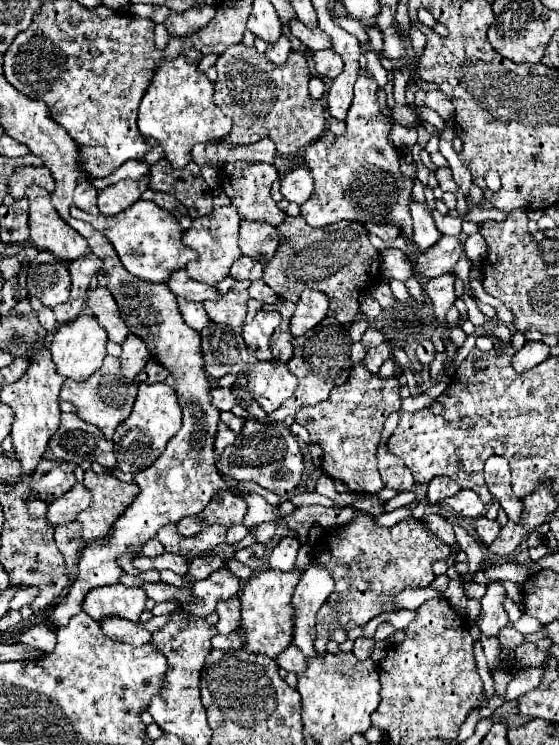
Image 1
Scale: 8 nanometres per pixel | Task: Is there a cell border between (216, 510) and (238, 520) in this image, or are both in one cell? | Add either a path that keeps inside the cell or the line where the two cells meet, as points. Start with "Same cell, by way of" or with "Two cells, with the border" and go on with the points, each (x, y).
Same cell, by way of (227, 513)

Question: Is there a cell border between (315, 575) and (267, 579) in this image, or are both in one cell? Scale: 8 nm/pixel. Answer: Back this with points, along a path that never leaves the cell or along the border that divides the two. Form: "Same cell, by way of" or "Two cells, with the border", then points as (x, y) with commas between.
Two cells, with the border (293, 643), (296, 609), (293, 609), (292, 606), (292, 596), (294, 595), (297, 583), (302, 577), (303, 571)

